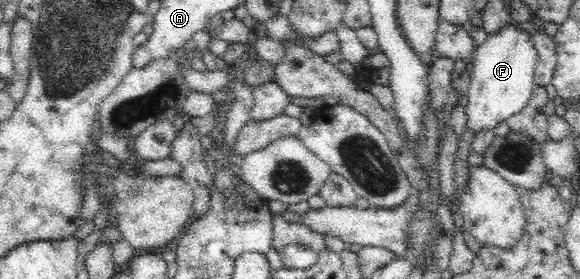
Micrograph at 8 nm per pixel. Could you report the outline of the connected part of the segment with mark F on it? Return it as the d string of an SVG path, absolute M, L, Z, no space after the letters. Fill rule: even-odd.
M511 20L506 22L496 33L487 35L483 44L474 51L472 65L473 73L470 74L470 84L465 94L468 104L466 106L467 130L474 132L482 128L493 129L499 122L506 121L528 103L535 84L535 70L537 64L537 49L533 45L533 37L529 30L519 27L519 23Z

